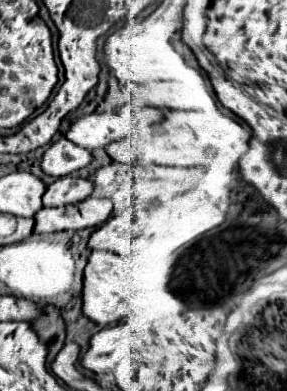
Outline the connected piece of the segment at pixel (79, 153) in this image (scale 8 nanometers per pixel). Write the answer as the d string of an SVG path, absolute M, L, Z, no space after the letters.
M67 137L53 143L41 159L41 169L53 177L65 177L77 169L87 167L93 161L93 153L85 147L77 147Z

